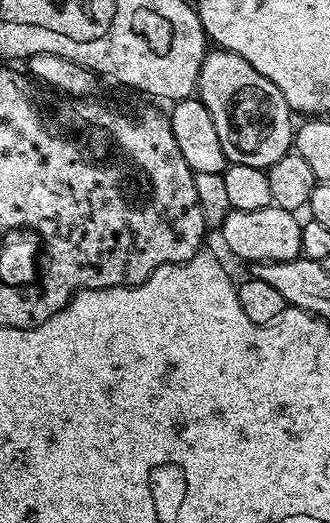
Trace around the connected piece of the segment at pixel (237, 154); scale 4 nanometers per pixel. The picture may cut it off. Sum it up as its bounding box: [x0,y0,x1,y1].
[196,50,294,169]

